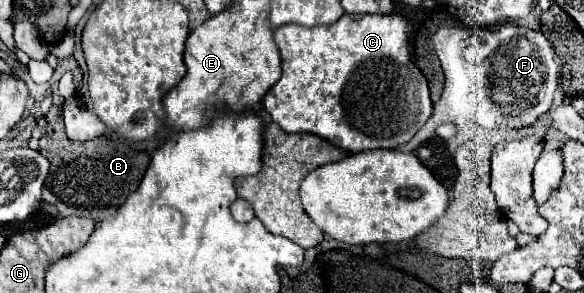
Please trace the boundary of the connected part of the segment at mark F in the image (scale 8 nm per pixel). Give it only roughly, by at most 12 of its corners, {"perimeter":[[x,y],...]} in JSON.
{"perimeter":[[517,25],[441,27],[445,123],[531,127],[553,47]]}

